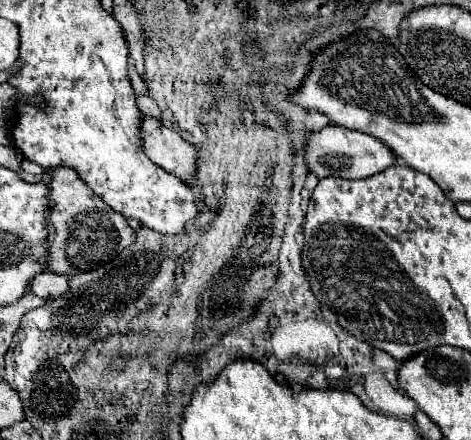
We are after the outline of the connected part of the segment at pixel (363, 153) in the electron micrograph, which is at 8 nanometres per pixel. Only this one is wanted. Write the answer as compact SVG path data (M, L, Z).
M327 126L319 132L313 132L307 140L305 162L309 166L309 172L317 174L319 178L325 178L331 174L343 176L343 178L369 178L393 166L395 160L397 156L391 154L391 148L385 146L385 142L381 142L379 138L371 138L369 134L347 130L343 126Z

